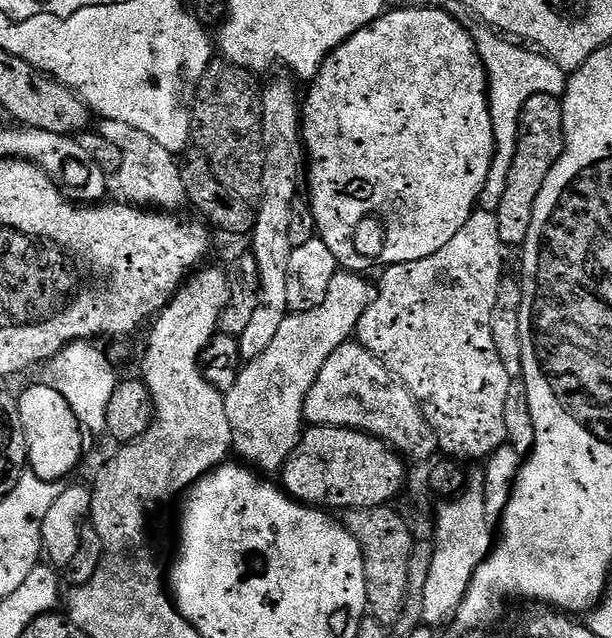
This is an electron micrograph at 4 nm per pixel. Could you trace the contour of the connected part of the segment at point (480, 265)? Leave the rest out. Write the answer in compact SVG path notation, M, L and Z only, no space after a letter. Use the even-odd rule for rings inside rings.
M492 28L480 29L474 29L472 36L477 46L477 55L485 65L485 77L489 79L489 111L495 132L493 163L491 172L487 172L487 184L483 184L480 208L473 211L467 224L463 224L459 232L455 232L451 244L443 244L439 252L423 260L395 264L382 273L385 275L382 276L381 283L376 283L375 297L359 320L355 338L388 368L396 381L409 389L409 394L416 400L429 429L437 435L437 445L442 455L452 456L454 459L485 460L507 442L504 408L511 383L507 368L503 368L503 360L499 360L499 352L495 352L495 340L491 340L491 312L495 312L495 296L499 296L499 284L503 277L501 269L505 266L506 254L501 245L496 212L499 204L503 204L503 191L507 189L511 160L515 160L515 148L519 140L519 116L523 112L523 104L527 104L531 96L540 94L561 98L565 92L567 74L536 49L526 48Z

